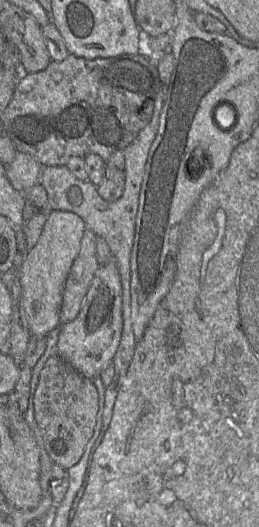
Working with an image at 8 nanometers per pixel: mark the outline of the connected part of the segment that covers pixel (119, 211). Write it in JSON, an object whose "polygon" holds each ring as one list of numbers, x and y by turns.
{"polygon":[[157,98,150,122,138,133,123,154,125,157,125,185,123,194,115,201,104,200,97,192,97,187,90,181,76,178,67,166,44,166,40,175,48,202,53,210,73,212,83,219,85,225,107,243,115,261,122,289,122,312,131,312,131,252,134,243,136,215,139,207,140,189,144,177,148,153,156,137,163,98]]}

